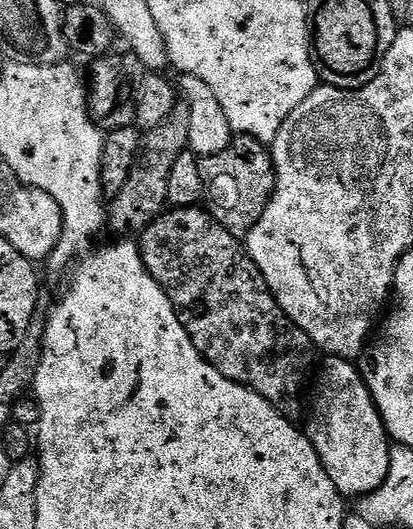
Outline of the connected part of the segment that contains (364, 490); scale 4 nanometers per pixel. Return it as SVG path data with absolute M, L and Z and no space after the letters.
M329 356L324 360L315 374L317 395L307 433L337 491L346 499L360 500L387 480L391 439L360 369L348 358Z

